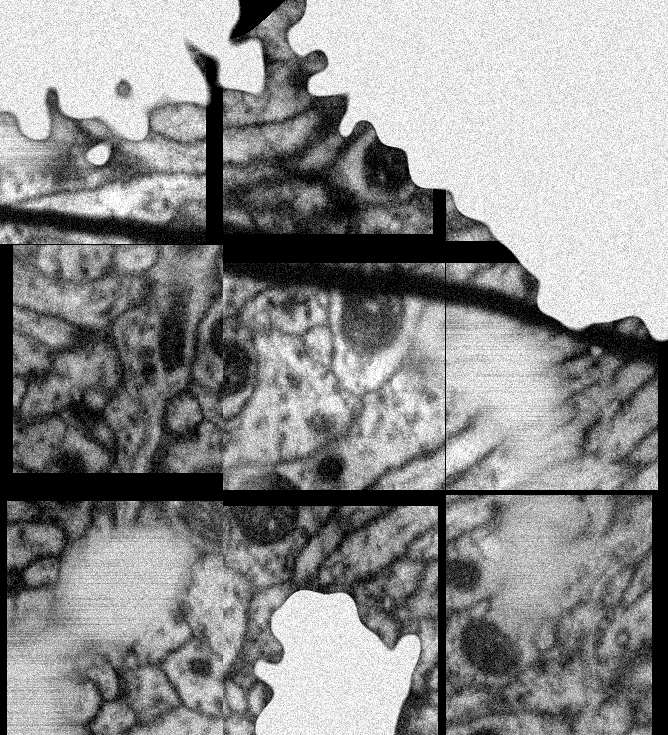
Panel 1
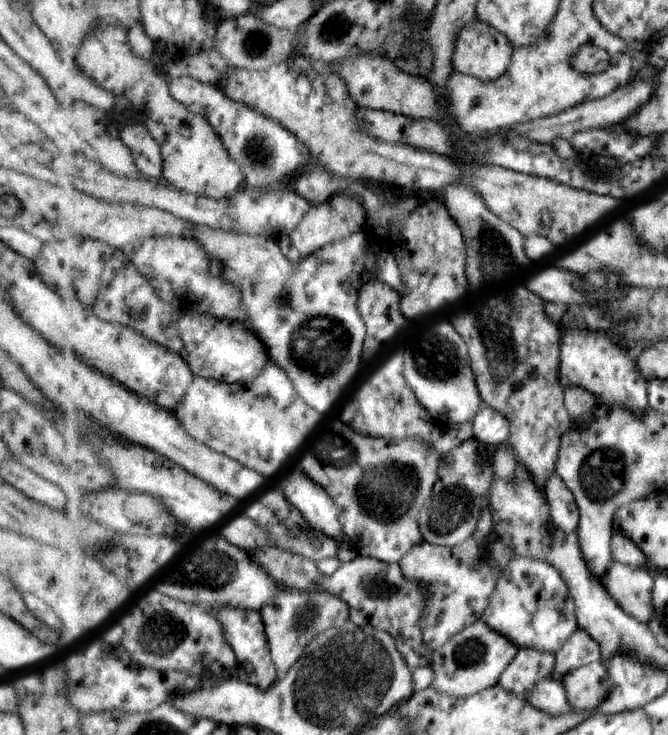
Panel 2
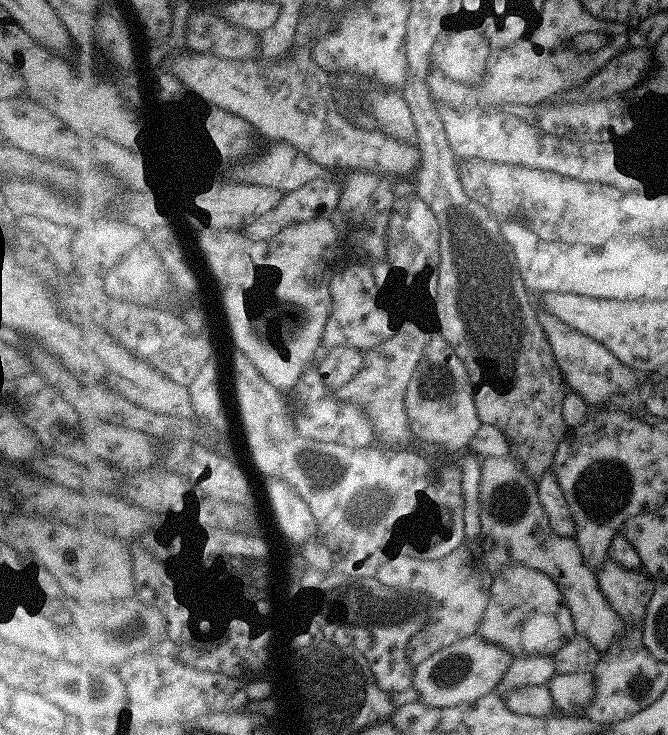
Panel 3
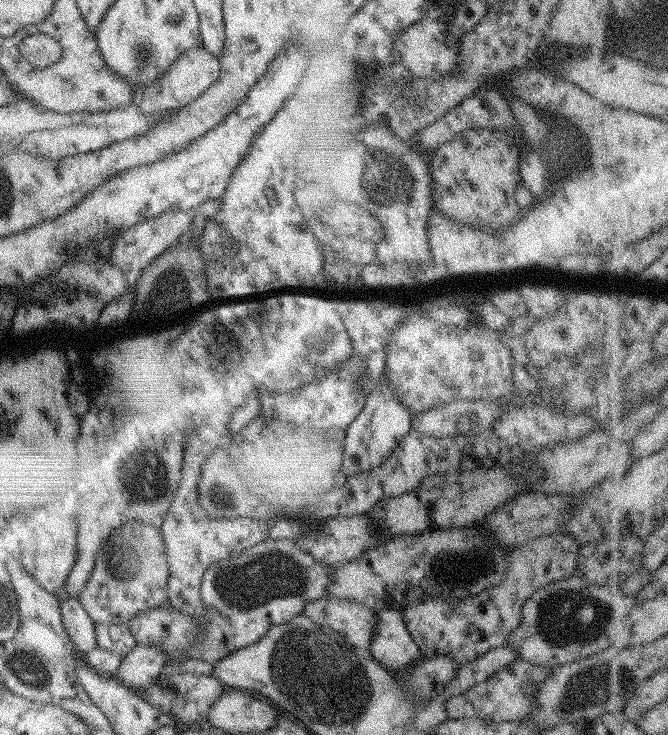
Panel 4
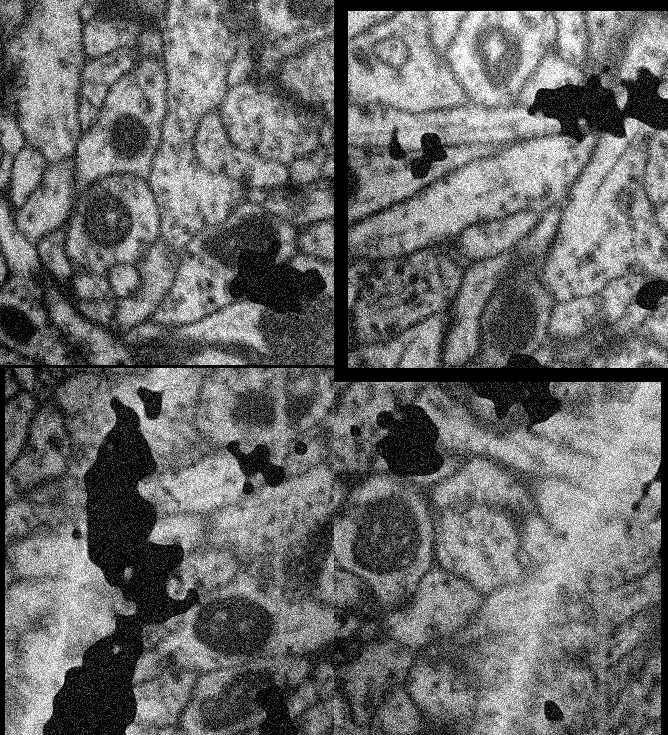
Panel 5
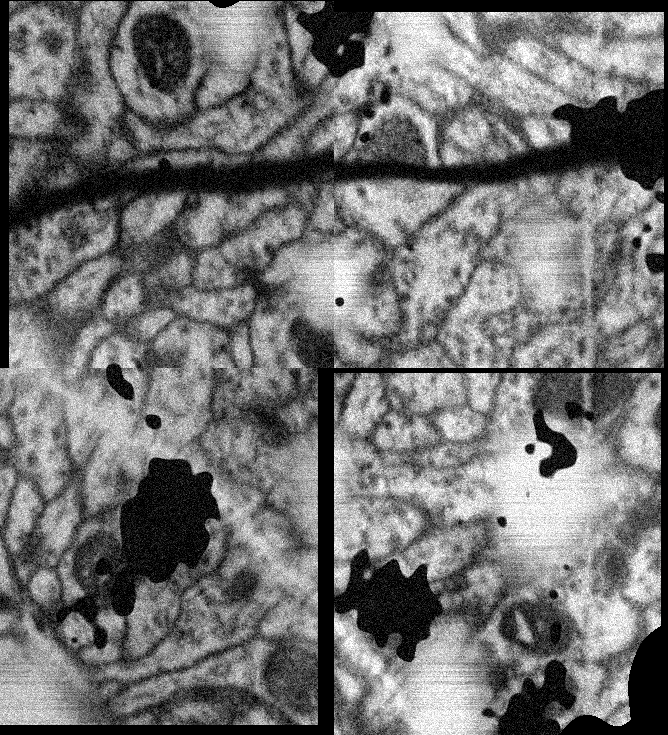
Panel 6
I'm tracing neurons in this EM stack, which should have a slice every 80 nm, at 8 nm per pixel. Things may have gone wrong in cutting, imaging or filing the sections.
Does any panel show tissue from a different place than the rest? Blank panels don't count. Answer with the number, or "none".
none

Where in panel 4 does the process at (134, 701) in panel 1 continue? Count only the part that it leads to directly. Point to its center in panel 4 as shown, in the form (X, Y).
(117, 639)

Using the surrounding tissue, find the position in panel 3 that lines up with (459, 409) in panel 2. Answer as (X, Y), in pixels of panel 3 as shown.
(454, 428)

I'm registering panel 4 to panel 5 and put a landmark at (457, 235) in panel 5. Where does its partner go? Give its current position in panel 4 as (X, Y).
(105, 249)

